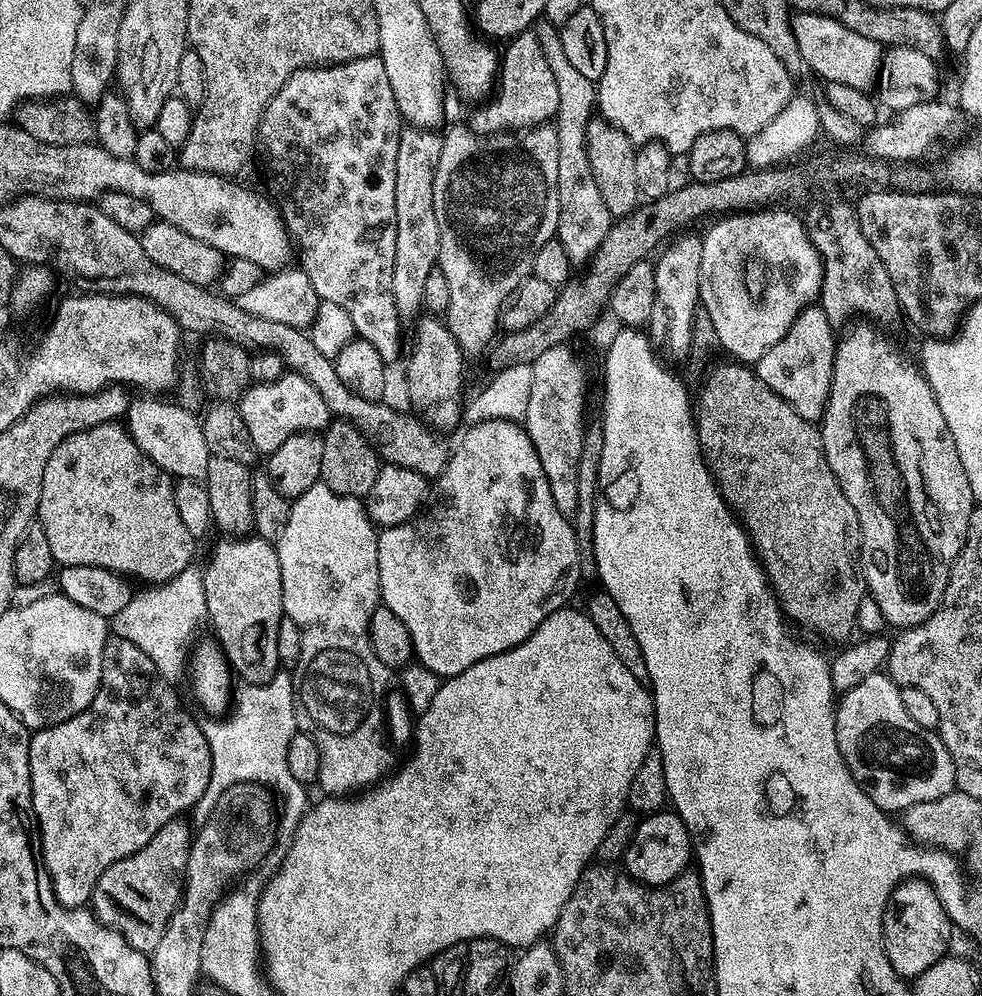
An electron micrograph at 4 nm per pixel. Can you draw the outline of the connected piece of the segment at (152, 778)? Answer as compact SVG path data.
M112 634L109 635L106 646L102 650L102 678L90 706L86 706L86 710L74 714L74 718L66 718L62 722L51 724L49 728L42 728L31 733L30 786L32 787L32 805L36 815L36 825L40 827L40 849L44 855L44 865L48 871L48 877L52 879L52 889L56 895L56 901L63 908L85 907L91 901L92 891L98 878L102 878L104 871L115 860L121 860L142 850L142 846L146 846L146 842L150 842L150 838L154 838L154 834L158 834L158 830L162 830L162 826L166 826L171 820L184 814L180 812L186 811L187 808L188 811L195 809L196 803L208 789L212 773L212 759L210 758L210 748L204 737L204 729L199 723L196 725L195 718L184 709L179 694L172 688L174 688L173 685L164 680L146 653L143 653L133 642L128 642L125 638Z

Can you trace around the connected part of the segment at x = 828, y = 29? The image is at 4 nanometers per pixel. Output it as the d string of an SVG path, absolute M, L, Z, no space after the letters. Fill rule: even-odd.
M796 12L792 18L794 42L798 42L798 54L804 59L805 69L816 76L821 76L824 82L846 82L846 86L871 89L877 83L882 59L882 45L870 42L870 38L862 38L862 34L854 34L854 30L846 30L842 22L834 22L834 18L826 18L822 14L813 12Z

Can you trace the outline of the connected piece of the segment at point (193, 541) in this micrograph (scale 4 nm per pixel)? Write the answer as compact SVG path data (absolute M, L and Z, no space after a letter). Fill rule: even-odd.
M113 422L94 426L90 430L82 430L70 438L66 438L50 454L50 462L46 462L46 474L42 474L42 494L40 495L40 510L38 522L46 530L46 538L50 541L50 554L54 554L57 565L60 566L98 566L111 572L119 572L125 578L137 576L140 580L145 580L148 586L164 584L175 577L179 571L193 563L192 555L196 552L197 537L186 530L186 525L182 522L182 517L178 515L178 506L174 506L174 480L168 473L160 469L149 460L142 449L134 442L134 438L129 434L127 427L123 423Z

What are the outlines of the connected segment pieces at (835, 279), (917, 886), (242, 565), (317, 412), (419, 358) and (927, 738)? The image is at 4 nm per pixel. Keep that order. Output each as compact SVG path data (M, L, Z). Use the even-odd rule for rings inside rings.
M832 200L829 204L816 204L809 210L808 216L803 217L803 221L810 242L818 250L824 267L818 306L826 314L826 318L830 318L832 325L847 325L853 318L867 318L878 322L901 315L890 274L886 274L886 266L882 266L882 258L878 258L874 246L866 242L866 234L862 234L858 214L851 203Z
M923 878L903 880L890 894L888 904L884 908L884 949L890 958L890 966L894 966L894 970L900 976L905 978L920 976L926 970L930 970L934 962L949 955L948 943L952 940L952 932L954 933L954 925L949 920L946 910L943 909L938 894L927 880Z
M249 534L239 538L220 538L220 541L212 548L212 553L208 556L208 565L203 565L207 623L211 626L215 643L219 644L224 652L224 657L235 675L245 684L264 684L275 672L281 671L280 659L278 658L278 626L284 615L284 603L282 602L282 566L278 566L278 554L275 543L271 540L264 540L261 536Z
M291 370L285 371L284 376L274 382L250 383L241 393L238 407L246 430L250 430L250 442L260 454L278 450L286 438L299 432L319 433L330 423L330 413L326 402L322 402L322 394L318 394L302 374Z
M421 315L415 324L416 329L412 332L412 353L409 354L408 365L404 368L408 392L412 395L412 404L417 408L415 411L419 419L437 433L448 434L451 428L459 426L460 420L462 424L462 400L460 404L459 396L464 388L466 353L439 315Z
M883 671L870 674L858 682L849 692L839 697L836 705L836 737L848 772L870 794L872 801L889 814L903 813L904 809L918 802L930 802L942 798L956 788L956 767L946 750L939 731L918 726L914 718L902 706L899 684Z

